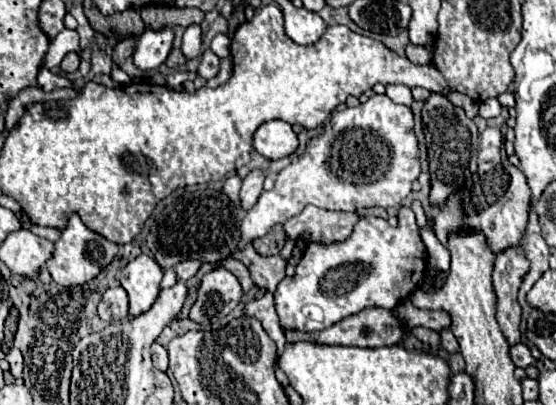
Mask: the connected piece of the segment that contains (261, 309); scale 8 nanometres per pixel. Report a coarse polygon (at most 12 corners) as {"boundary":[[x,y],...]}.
{"boundary":[[252,299],[244,313],[260,319],[280,357],[286,337],[272,299]]}

